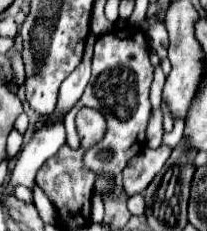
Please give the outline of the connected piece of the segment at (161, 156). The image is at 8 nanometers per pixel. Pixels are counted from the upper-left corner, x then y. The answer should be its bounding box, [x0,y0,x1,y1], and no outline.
[123,147,171,197]

